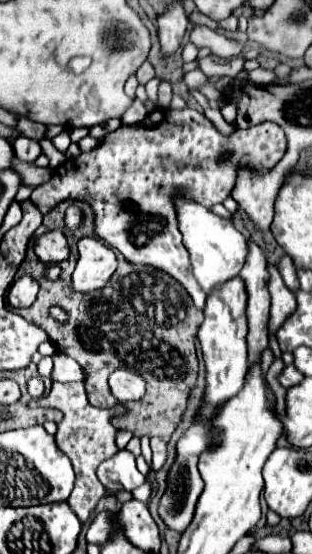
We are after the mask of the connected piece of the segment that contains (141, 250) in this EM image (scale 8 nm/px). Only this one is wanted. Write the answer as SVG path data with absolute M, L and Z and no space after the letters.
M188 107L182 111L154 109L140 123L122 125L120 129L104 135L100 143L102 145L94 147L92 151L80 153L76 159L66 159L60 167L56 167L52 173L54 177L32 191L30 201L40 209L40 213L50 213L60 201L66 199L88 201L96 213L96 231L104 241L108 241L120 253L124 253L124 257L130 263L150 265L172 275L188 291L194 305L202 309L206 303L206 293L200 289L200 285L196 285L196 279L190 273L188 251L182 245L182 235L178 231L170 195L172 191L182 189L188 191L190 197L194 197L198 203L204 203L206 207L222 203L236 183L236 167L240 165L240 159L248 159L248 153L250 163L254 167L272 167L282 159L286 151L286 135L282 127L276 123L260 123L256 127L236 129L234 133L224 135L214 127L214 123L204 113L198 113L196 109Z

